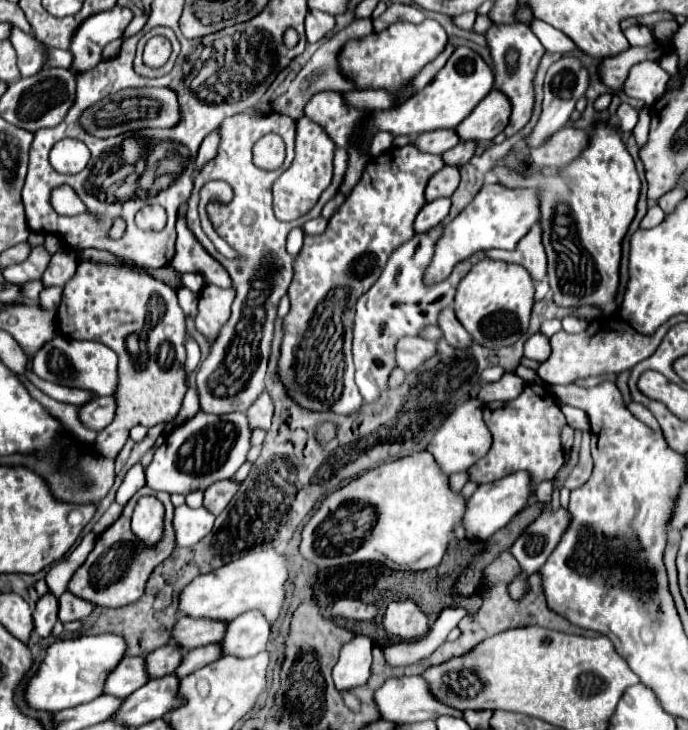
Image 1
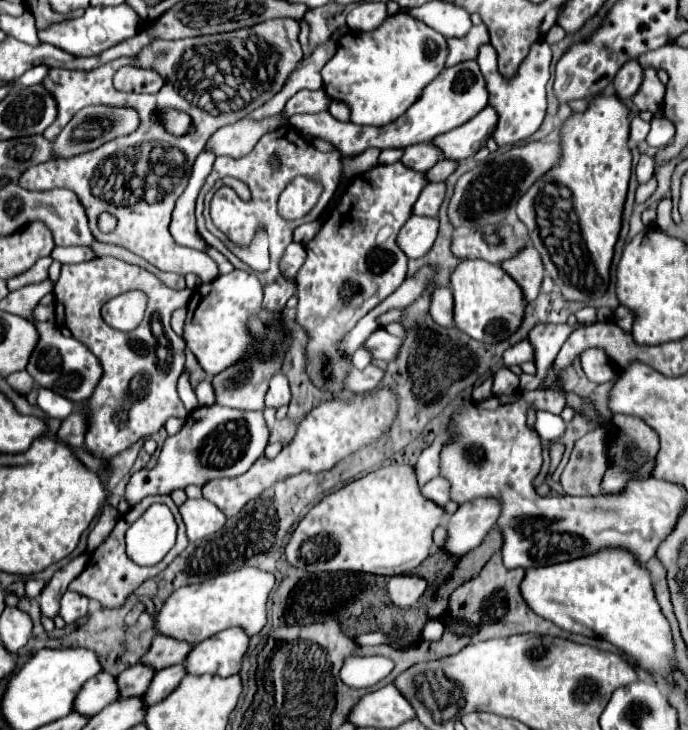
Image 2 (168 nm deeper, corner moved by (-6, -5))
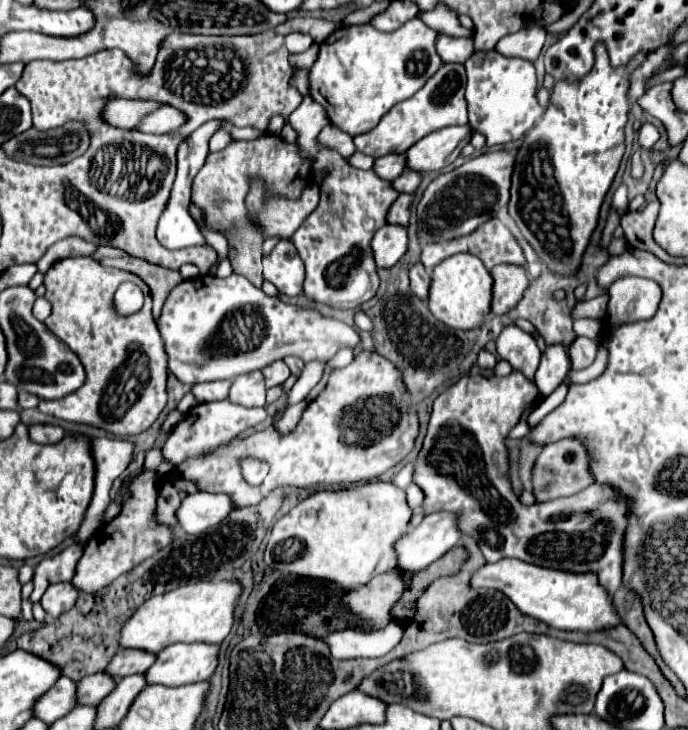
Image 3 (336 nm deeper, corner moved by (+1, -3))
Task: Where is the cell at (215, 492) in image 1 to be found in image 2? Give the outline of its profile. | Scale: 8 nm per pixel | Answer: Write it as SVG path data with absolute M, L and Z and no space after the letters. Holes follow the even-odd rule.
M377 390L373 396L367 398L357 396L353 402L343 402L341 398L323 402L307 414L307 418L299 424L295 438L277 454L275 460L267 460L265 456L261 456L243 476L231 480L223 478L223 480L207 482L203 488L203 498L213 502L227 518L231 518L249 500L257 498L263 490L267 490L277 480L283 480L285 476L293 476L305 470L307 472L329 470L339 460L359 450L363 444L377 440L377 436L389 430L395 412L397 412L397 400L389 390Z

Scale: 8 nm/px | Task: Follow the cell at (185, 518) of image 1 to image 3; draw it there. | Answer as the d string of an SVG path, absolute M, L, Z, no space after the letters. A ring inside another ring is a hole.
M196 492L184 498L178 508L178 522L184 532L200 534L206 528L220 524L234 508L234 502L230 502L230 496L226 494Z

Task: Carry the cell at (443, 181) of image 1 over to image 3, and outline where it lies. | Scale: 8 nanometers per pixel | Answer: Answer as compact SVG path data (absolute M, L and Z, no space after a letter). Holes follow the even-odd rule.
M400 194L394 200L394 204L390 206L390 210L386 214L386 222L388 224L398 224L398 226L408 226L410 202L412 202L412 194Z

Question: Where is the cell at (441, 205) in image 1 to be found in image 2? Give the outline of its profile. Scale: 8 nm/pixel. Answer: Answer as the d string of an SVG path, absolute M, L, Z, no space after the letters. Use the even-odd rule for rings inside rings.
M411 216L401 228L397 244L407 254L407 258L421 258L429 252L439 232L439 218L431 216Z

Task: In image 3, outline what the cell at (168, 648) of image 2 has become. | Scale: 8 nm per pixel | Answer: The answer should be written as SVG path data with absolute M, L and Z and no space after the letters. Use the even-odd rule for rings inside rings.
M118 650L104 672L118 680L130 674L144 674L144 670L148 670L152 664L154 654L148 654L144 650Z

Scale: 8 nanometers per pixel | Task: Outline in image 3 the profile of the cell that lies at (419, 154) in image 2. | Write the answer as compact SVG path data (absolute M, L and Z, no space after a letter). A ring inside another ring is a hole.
M386 154L382 158L376 158L374 160L374 172L380 176L380 178L386 178L388 182L392 182L394 178L398 178L406 168L406 160L402 154Z

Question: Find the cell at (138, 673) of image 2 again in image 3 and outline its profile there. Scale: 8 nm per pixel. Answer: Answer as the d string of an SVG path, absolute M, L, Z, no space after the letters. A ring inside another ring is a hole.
M98 672L94 676L86 676L78 682L78 704L80 706L98 706L100 700L110 694L110 690L114 688L114 680L104 674Z

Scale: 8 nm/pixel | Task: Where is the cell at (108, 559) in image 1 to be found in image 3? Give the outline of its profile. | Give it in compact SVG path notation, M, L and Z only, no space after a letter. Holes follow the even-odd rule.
M142 470L136 474L128 490L132 490L130 498L122 502L122 512L118 518L114 518L110 524L100 526L96 534L86 542L84 554L78 560L76 574L72 578L72 584L82 592L98 592L100 588L108 586L114 578L126 574L134 566L138 566L142 560L156 554L160 548L168 546L174 538L172 530L162 530L154 524L154 508L156 508L156 480L158 474L154 470Z

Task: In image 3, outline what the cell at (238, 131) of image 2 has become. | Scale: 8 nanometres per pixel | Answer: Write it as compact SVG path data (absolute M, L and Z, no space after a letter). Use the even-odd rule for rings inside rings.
M216 132L212 138L210 138L210 152L218 152L218 150L224 150L228 146L232 138L226 134L226 132Z

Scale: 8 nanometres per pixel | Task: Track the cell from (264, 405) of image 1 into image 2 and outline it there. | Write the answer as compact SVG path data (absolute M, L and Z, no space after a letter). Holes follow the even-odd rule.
M275 374L271 378L271 386L267 390L267 396L265 396L265 408L273 408L273 410L279 410L281 406L287 406L291 400L291 394L289 394L289 382L283 374Z

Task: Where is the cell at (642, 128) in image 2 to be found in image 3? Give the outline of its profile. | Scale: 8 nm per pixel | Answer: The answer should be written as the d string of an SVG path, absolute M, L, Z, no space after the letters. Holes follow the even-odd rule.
M644 124L644 126L640 126L640 130L638 130L638 136L640 136L640 146L642 148L652 148L656 142L658 142L658 138L660 138L660 134L658 134L658 130L652 126L652 124Z

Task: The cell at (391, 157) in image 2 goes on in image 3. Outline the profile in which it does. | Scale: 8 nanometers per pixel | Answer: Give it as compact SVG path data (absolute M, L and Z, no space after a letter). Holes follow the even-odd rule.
M354 152L348 158L348 164L354 166L354 168L360 168L360 170L370 170L372 164L374 164L374 158L372 156L366 156L366 154L360 154L360 152Z

